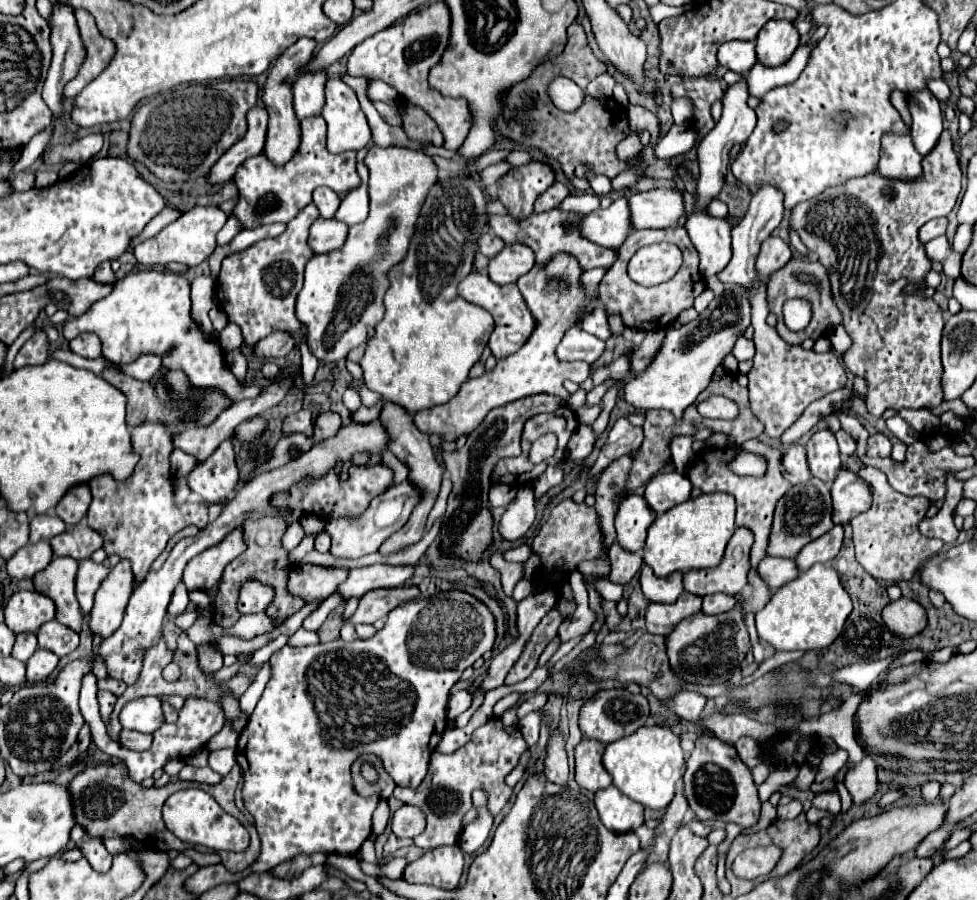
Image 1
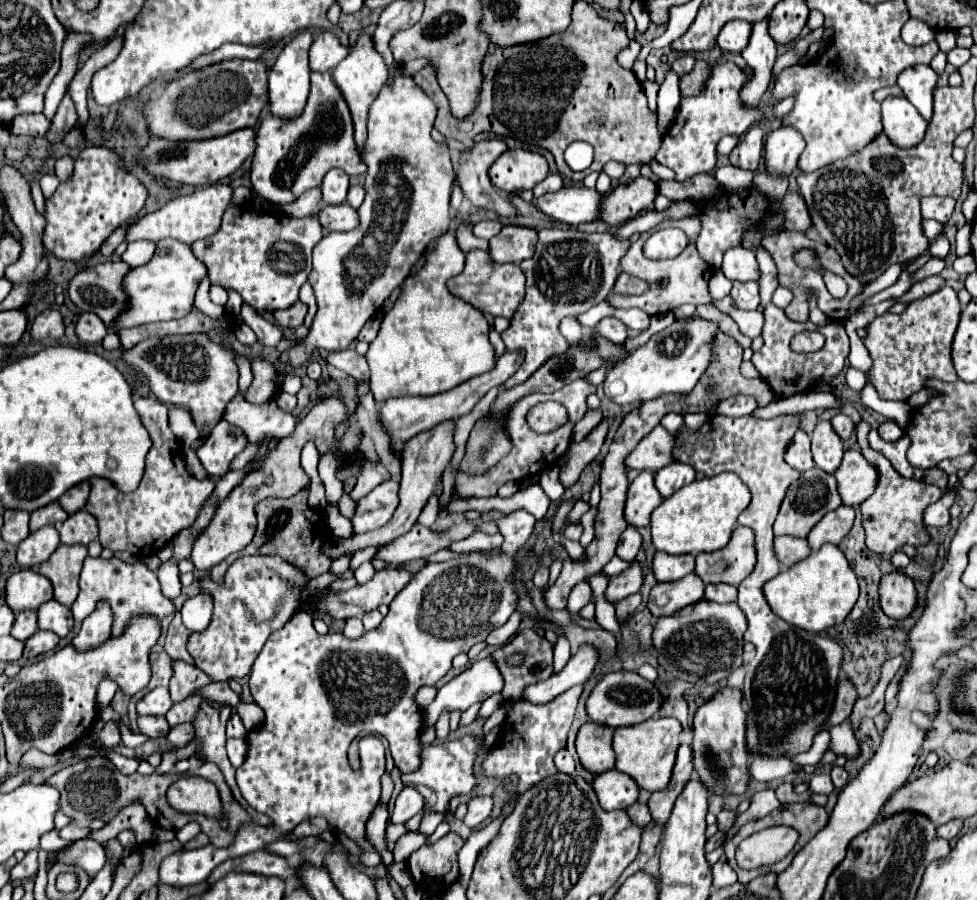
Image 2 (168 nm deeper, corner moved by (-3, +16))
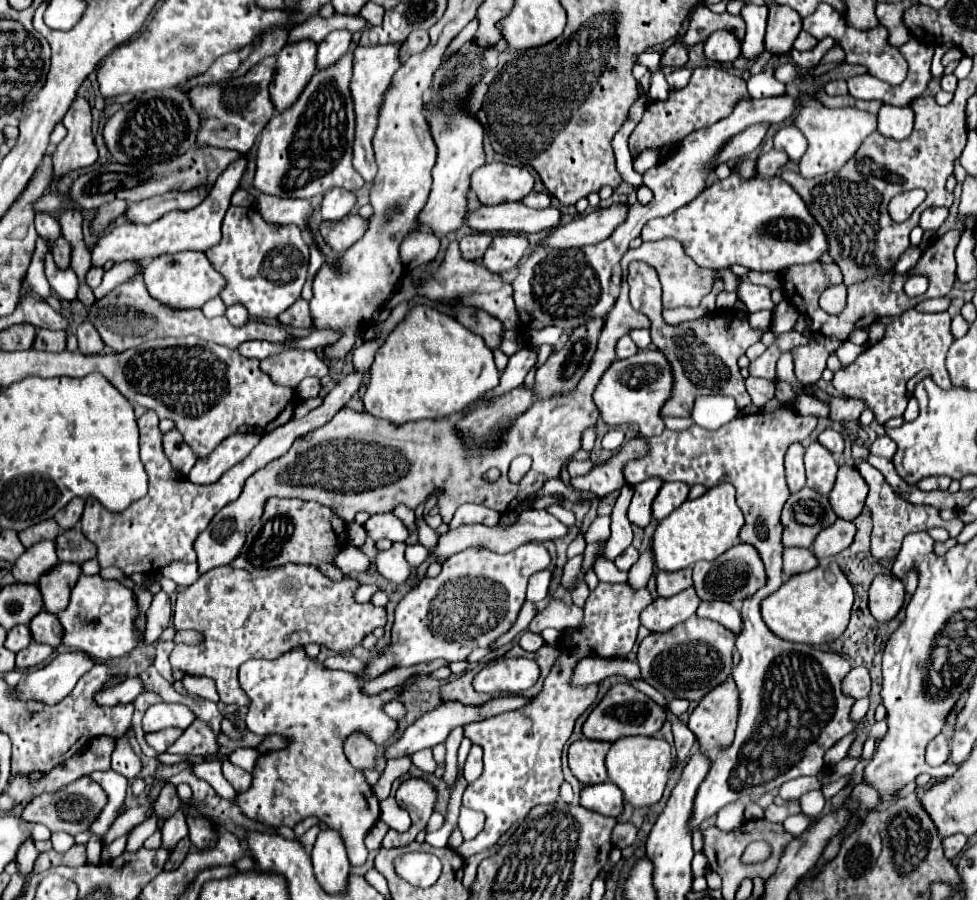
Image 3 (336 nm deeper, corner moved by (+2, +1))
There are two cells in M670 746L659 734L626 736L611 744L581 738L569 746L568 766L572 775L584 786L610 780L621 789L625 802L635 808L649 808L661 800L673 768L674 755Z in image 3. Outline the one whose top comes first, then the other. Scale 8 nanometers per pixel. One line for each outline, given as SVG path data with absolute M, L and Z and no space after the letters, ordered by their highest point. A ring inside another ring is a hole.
M659 734L653 736L626 736L610 744L606 756L607 780L621 789L625 802L633 807L651 807L661 800L673 768L674 755L669 743Z
M586 738L574 741L568 749L568 766L572 775L584 786L607 781L605 762L609 749L610 744L606 741Z

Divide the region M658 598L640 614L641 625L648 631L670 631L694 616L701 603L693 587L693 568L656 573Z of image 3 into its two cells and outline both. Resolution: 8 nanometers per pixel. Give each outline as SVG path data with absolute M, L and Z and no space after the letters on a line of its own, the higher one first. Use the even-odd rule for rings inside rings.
M693 568L681 571L662 571L656 573L659 597L672 597L693 586Z
M693 586L672 597L658 597L640 614L641 625L654 633L670 631L694 616L700 603Z

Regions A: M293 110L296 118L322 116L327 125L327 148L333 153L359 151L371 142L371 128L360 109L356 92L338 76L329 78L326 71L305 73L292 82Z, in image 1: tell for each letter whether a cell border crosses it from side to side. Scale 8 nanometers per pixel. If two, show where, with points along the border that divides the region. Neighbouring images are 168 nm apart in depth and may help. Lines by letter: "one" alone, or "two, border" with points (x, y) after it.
A: two, border (329, 78), (323, 87), (324, 103), (321, 114)

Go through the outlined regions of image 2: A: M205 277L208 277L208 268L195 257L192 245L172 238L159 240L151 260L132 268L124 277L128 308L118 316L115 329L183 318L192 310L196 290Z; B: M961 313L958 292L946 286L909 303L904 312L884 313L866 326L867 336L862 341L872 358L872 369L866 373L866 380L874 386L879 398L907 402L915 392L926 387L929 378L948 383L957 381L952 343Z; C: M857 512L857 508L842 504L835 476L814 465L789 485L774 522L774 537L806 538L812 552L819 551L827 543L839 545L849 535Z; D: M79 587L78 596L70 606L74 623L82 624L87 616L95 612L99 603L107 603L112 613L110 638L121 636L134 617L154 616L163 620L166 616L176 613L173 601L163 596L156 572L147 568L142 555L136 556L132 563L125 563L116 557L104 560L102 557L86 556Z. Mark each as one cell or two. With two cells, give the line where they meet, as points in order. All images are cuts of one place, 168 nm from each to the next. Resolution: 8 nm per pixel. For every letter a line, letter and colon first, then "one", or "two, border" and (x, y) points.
A: one
B: one
C: two, border (841, 502), (808, 532), (806, 538)
D: one

